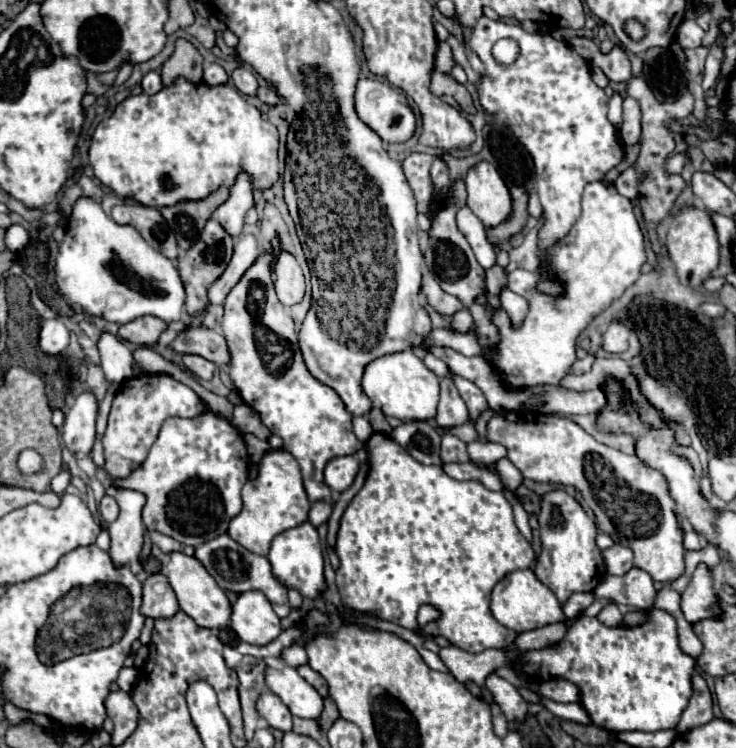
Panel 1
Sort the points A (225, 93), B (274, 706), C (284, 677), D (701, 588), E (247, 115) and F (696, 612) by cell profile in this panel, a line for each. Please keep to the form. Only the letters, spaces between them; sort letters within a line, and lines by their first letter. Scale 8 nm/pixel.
A E
B
C
D F

